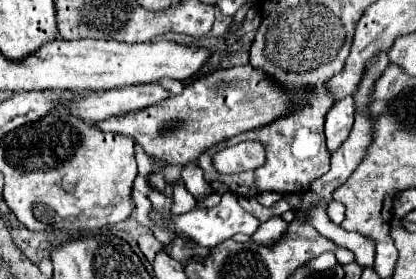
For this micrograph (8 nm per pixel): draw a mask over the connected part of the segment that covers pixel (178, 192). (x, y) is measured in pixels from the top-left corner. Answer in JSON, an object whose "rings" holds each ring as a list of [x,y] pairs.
{"rings":[[[181,179],[173,181],[172,186],[174,204],[170,213],[173,213],[173,215],[179,215],[196,207],[197,200],[190,192],[188,192]]]}

